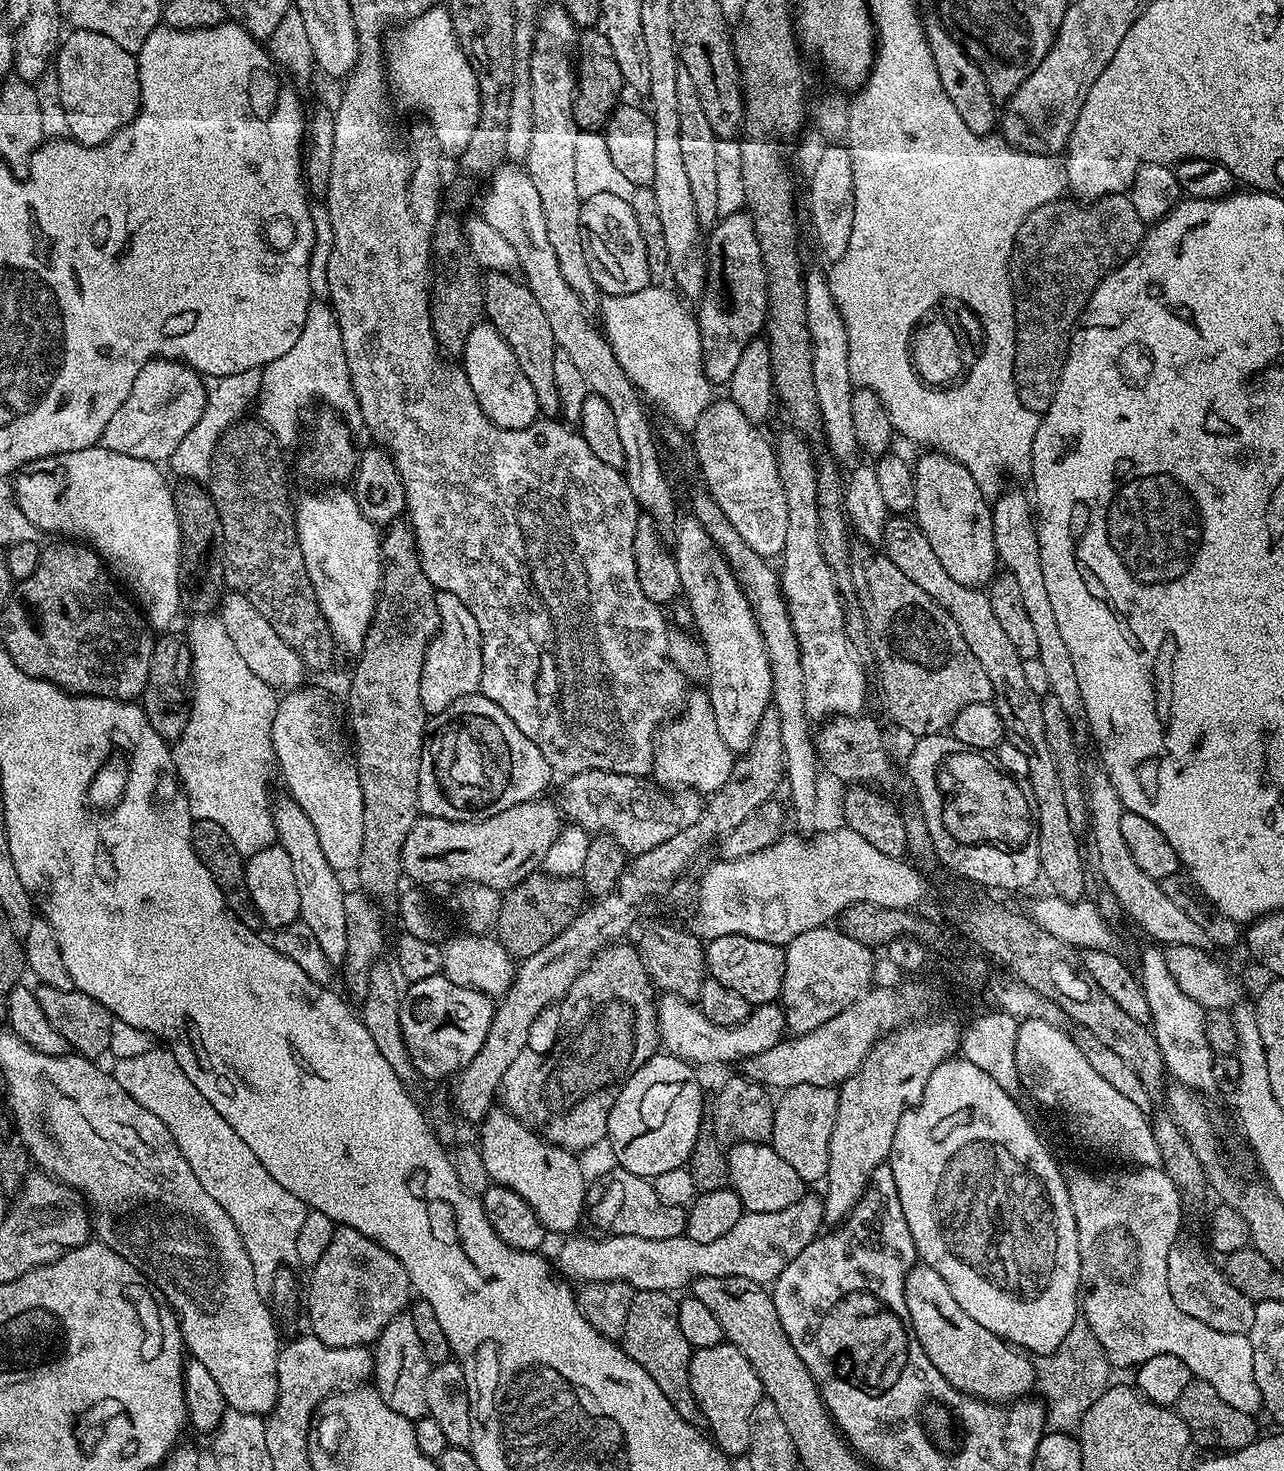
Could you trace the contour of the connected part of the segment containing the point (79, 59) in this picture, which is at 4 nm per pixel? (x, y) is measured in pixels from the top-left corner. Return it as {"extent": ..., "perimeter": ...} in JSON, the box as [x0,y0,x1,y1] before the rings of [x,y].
{"extent":[54,28,140,148],"perimeter":[[[81,28],[69,33],[65,40],[63,37],[59,41],[54,52],[58,99],[65,108],[71,139],[93,148],[105,144],[139,112],[140,66],[133,53],[122,50],[122,46],[118,46],[114,38],[106,38],[106,34]]]}

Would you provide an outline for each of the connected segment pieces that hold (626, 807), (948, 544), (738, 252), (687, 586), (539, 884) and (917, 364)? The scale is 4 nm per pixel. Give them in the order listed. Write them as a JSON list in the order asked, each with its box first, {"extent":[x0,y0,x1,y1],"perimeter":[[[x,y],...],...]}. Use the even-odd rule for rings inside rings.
[{"extent":[562,770,702,854],"perimeter":[[[590,770],[578,772],[567,777],[564,784],[564,804],[562,812],[573,824],[579,824],[581,828],[588,829],[589,833],[604,833],[616,840],[618,846],[625,853],[635,854],[645,852],[678,834],[686,826],[690,826],[702,819],[702,796],[695,790],[680,790],[671,800],[663,787],[657,786],[651,779],[643,776],[627,776],[617,772],[603,772],[602,770]]]},{"extent":[914,450,998,589],"perimeter":[[[935,450],[925,451],[924,454],[925,456],[914,464],[916,479],[914,482],[914,519],[916,524],[922,530],[922,534],[926,534],[926,542],[930,542],[930,547],[934,549],[938,562],[942,562],[946,574],[950,574],[954,582],[962,582],[962,586],[983,589],[992,583],[998,572],[992,504],[974,482],[970,471],[954,458]]]},{"extent":[694,211,768,386],"perimeter":[[[747,211],[723,217],[711,232],[710,260],[720,267],[724,292],[728,297],[724,300],[724,309],[717,316],[714,305],[701,303],[700,313],[697,311],[694,319],[700,328],[700,363],[706,378],[714,386],[724,386],[734,373],[734,366],[742,356],[742,350],[765,331],[768,318],[768,279],[762,246],[758,246],[758,234]]]},{"extent":[674,531,772,754],"perimeter":[[[695,531],[682,533],[680,545],[674,551],[680,587],[686,596],[688,592],[688,604],[697,612],[698,636],[708,652],[706,691],[718,722],[718,734],[722,734],[722,740],[733,754],[747,753],[765,723],[764,711],[767,708],[769,711],[772,704],[772,663],[756,625],[756,615],[748,606],[748,597],[731,564],[707,532]]]},{"extent":[496,874,586,958],"perimeter":[[[533,874],[503,893],[498,904],[496,932],[498,941],[513,958],[527,958],[538,954],[542,946],[554,942],[570,922],[585,907],[586,891],[580,878]]]},{"extent":[904,292,988,396],"perimeter":[[[948,292],[948,296],[936,296],[936,300],[932,300],[932,304],[928,304],[928,308],[924,308],[924,312],[920,312],[916,320],[912,320],[912,328],[908,328],[908,340],[904,340],[904,352],[908,352],[908,368],[912,369],[912,376],[916,376],[916,384],[920,384],[924,392],[935,392],[936,396],[944,396],[946,392],[956,392],[956,388],[964,388],[964,385],[975,382],[976,365],[984,360],[984,352],[988,352],[988,328],[984,327],[984,316],[980,314],[973,305],[972,296],[952,296],[952,292]]]}]

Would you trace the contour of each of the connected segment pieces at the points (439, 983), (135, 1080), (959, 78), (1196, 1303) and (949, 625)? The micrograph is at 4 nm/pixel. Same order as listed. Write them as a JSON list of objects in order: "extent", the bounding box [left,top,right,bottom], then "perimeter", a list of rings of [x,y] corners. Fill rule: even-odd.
[{"extent":[400,974,493,1080],"perimeter":[[[443,974],[409,983],[400,1001],[400,1021],[417,1073],[432,1080],[459,1073],[482,1050],[493,1011],[488,996],[478,989],[455,985]]]},{"extent":[110,1050,310,1290],"perimeter":[[[157,1050],[135,1058],[122,1058],[113,1065],[110,1071],[118,1086],[168,1127],[182,1158],[190,1162],[194,1178],[202,1182],[202,1190],[230,1214],[246,1246],[246,1254],[250,1254],[256,1285],[262,1290],[271,1289],[281,1271],[280,1263],[295,1250],[300,1240],[304,1219],[310,1216],[309,1209],[266,1174],[266,1166],[262,1166],[262,1162],[254,1158],[254,1150],[234,1134],[234,1126],[230,1126],[230,1122],[202,1098],[198,1086],[182,1074],[182,1066],[178,1066],[171,1051]]]},{"extent":[922,15,998,138],"perimeter":[[[925,15],[922,20],[924,34],[928,39],[930,54],[934,58],[934,70],[938,70],[938,78],[942,78],[942,90],[946,90],[946,98],[950,98],[951,104],[958,109],[958,115],[962,122],[972,133],[981,138],[988,138],[998,128],[998,104],[993,100],[990,90],[986,86],[986,80],[982,78],[982,72],[978,66],[964,53],[963,46],[957,42],[955,36],[948,31],[939,15]]]},{"extent":[1168,1244,1256,1336],"perimeter":[[[1173,1244],[1168,1255],[1168,1285],[1170,1298],[1174,1298],[1174,1306],[1178,1306],[1182,1314],[1190,1314],[1190,1318],[1206,1322],[1210,1330],[1247,1336],[1254,1326],[1256,1304],[1253,1300],[1246,1298],[1242,1290],[1234,1290],[1232,1283],[1224,1277],[1223,1271],[1217,1265],[1215,1268],[1192,1244]]]},{"extent":[863,556,991,738],"perimeter":[[[877,556],[864,572],[868,579],[868,604],[863,605],[863,610],[868,621],[867,639],[872,640],[872,648],[876,651],[876,668],[880,671],[880,688],[884,691],[888,712],[893,722],[912,738],[943,733],[964,707],[991,701],[990,678],[986,678],[986,670],[982,670],[978,658],[974,658],[970,646],[966,646],[958,622],[950,618],[948,611],[935,604],[922,586],[914,586],[887,556]]]}]

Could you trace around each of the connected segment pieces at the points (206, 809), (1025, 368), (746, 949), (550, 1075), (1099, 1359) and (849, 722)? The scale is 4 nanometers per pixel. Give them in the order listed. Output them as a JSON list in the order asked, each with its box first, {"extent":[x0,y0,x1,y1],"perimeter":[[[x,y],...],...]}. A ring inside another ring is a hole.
[{"extent":[174,615,278,858],"perimeter":[[[193,615],[193,620],[188,624],[188,632],[186,631],[186,639],[188,648],[192,652],[192,679],[194,681],[194,691],[190,696],[192,709],[188,715],[186,722],[186,730],[182,730],[180,739],[174,744],[174,759],[176,762],[176,775],[180,778],[180,787],[184,789],[184,796],[188,799],[188,809],[192,812],[193,821],[209,820],[210,822],[218,822],[218,826],[222,826],[222,830],[226,830],[226,834],[230,834],[230,838],[234,842],[234,846],[238,849],[238,854],[245,858],[258,854],[258,850],[266,850],[273,847],[276,840],[276,827],[272,821],[273,805],[268,804],[268,760],[273,759],[272,751],[272,723],[274,722],[274,714],[276,713],[276,705],[278,703],[277,693],[266,682],[262,682],[262,678],[258,678],[258,674],[254,674],[254,670],[250,670],[250,666],[246,666],[246,658],[242,658],[242,654],[238,654],[237,647],[230,638],[230,634],[226,634],[226,626],[222,626],[219,615]]]},{"extent":[1008,192,1146,414],"perimeter":[[[1115,192],[1109,196],[1103,196],[1097,200],[1085,203],[1081,206],[1075,199],[1059,200],[1053,198],[1048,203],[1035,208],[1027,218],[1022,222],[1022,226],[1018,226],[1018,234],[1016,241],[1012,247],[1012,258],[1008,265],[1008,279],[1012,282],[1013,302],[1016,307],[1016,353],[1014,354],[1014,382],[1018,398],[1021,399],[1022,406],[1028,407],[1030,410],[1043,414],[1050,410],[1050,402],[1054,402],[1054,394],[1058,390],[1058,382],[1062,378],[1062,370],[1066,366],[1066,358],[1068,351],[1072,345],[1072,333],[1076,331],[1087,308],[1090,298],[1094,294],[1094,290],[1098,290],[1098,286],[1102,283],[1115,268],[1119,268],[1121,264],[1133,256],[1138,250],[1138,246],[1144,240],[1146,226],[1142,222],[1142,218],[1138,218],[1138,210],[1134,210],[1134,202],[1131,195]]]},{"extent":[706,936,786,1006],"perimeter":[[[719,936],[706,944],[706,972],[726,990],[742,994],[753,1006],[770,1004],[781,999],[786,974],[785,949],[779,944],[762,942],[745,936]]]},{"extent":[502,942,658,1154],"perimeter":[[[613,942],[600,949],[574,982],[559,1005],[560,1033],[552,1053],[543,1060],[533,1050],[514,1058],[514,1066],[506,1070],[502,1081],[503,1107],[531,1126],[544,1139],[573,1154],[592,1148],[608,1135],[610,1110],[622,1086],[645,1062],[658,1052],[657,997],[652,997],[654,985],[648,965],[635,943]]]},{"extent":[1032,1318,1114,1433],"perimeter":[[[1077,1318],[1072,1324],[1070,1340],[1064,1340],[1066,1346],[1055,1348],[1052,1352],[1046,1352],[1037,1355],[1032,1360],[1032,1369],[1036,1372],[1036,1384],[1038,1385],[1039,1395],[1047,1404],[1049,1409],[1052,1408],[1056,1413],[1051,1413],[1052,1420],[1057,1429],[1065,1432],[1075,1433],[1079,1429],[1082,1418],[1086,1414],[1086,1410],[1090,1410],[1090,1406],[1094,1406],[1094,1402],[1098,1402],[1098,1398],[1102,1398],[1102,1394],[1106,1394],[1106,1390],[1113,1383],[1114,1365],[1108,1361],[1108,1355],[1104,1347],[1098,1342],[1098,1338],[1092,1332],[1087,1320]],[[1068,1350],[1078,1352],[1076,1356],[1076,1366],[1074,1372],[1070,1374],[1070,1352]],[[1096,1376],[1102,1378],[1102,1384],[1096,1382]]]},{"extent":[815,715,892,786],"perimeter":[[[867,715],[859,716],[838,716],[829,719],[819,725],[815,733],[816,754],[822,761],[823,767],[829,768],[840,780],[845,780],[848,786],[881,786],[888,784],[892,780],[892,760],[888,757],[888,748],[884,745],[884,736],[880,733],[880,728],[872,720],[867,720]]]}]

